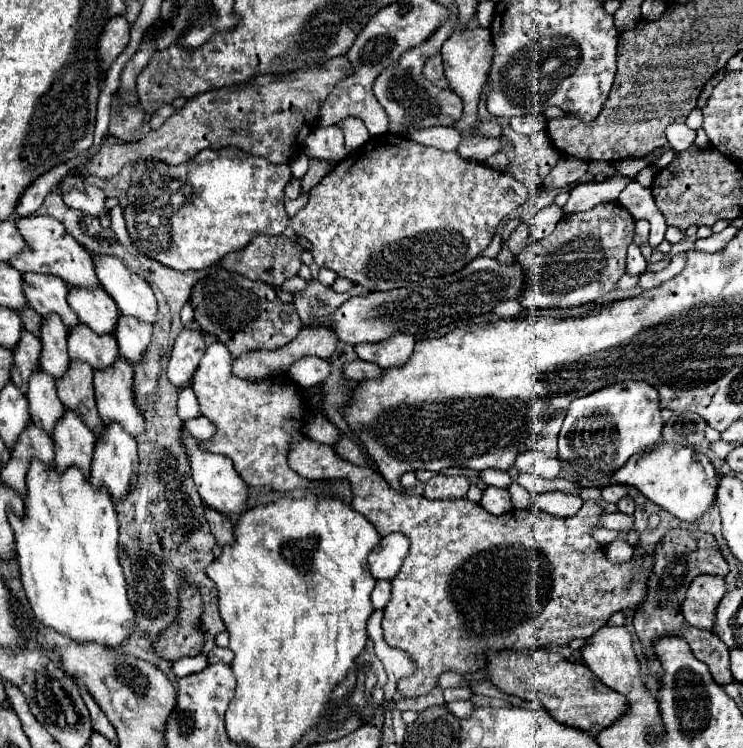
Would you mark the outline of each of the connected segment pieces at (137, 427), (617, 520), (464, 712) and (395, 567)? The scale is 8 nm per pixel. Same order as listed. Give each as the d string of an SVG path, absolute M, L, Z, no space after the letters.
M118 355L112 367L94 371L98 413L104 423L118 421L130 435L144 431L144 419L132 395L132 365Z
M606 513L604 515L604 527L616 529L616 531L628 531L628 527L634 523L634 517L628 517L624 513Z
M452 701L452 703L446 703L446 707L448 707L448 711L450 711L452 715L456 715L458 719L470 717L470 711L474 709L474 705L472 705L470 701Z
M386 535L378 549L374 549L368 557L370 575L376 581L392 581L400 571L400 565L408 553L408 539L404 535Z

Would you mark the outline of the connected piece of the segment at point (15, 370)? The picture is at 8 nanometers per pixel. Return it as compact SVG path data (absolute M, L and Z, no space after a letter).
M22 329L20 341L12 349L12 353L14 353L14 365L12 365L12 371L10 371L12 381L18 389L22 389L26 393L26 383L28 383L32 371L38 367L40 339L34 337L30 331Z

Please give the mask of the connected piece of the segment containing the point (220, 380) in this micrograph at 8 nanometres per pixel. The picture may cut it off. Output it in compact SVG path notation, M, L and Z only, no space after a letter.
M210 341L192 379L192 389L198 397L202 415L216 425L216 435L204 441L204 447L208 451L228 455L246 485L270 485L276 491L308 487L308 479L292 471L286 461L288 445L300 435L302 421L306 417L300 389L290 383L286 375L276 375L264 381L238 379L232 375L232 361L234 357L226 347L222 347L222 343Z

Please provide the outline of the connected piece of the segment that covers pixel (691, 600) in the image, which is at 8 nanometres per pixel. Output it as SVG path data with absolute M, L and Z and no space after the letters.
M698 575L686 591L680 605L684 619L698 629L710 629L714 625L714 611L726 593L724 577Z

